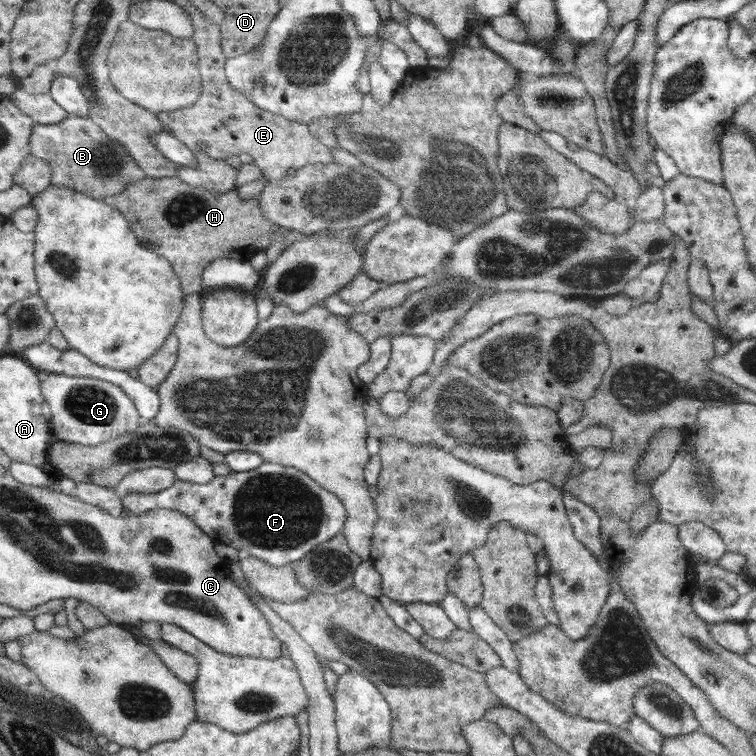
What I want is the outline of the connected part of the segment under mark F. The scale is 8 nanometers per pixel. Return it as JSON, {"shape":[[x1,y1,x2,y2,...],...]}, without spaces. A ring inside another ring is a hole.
{"shape":[[268,462,249,472,215,476,206,484,176,479,170,488,155,493,126,493,121,502,132,515,157,508,176,509,190,517,215,544,228,544,277,567,304,558,318,544,342,533,347,518,340,499,312,478,294,468]]}

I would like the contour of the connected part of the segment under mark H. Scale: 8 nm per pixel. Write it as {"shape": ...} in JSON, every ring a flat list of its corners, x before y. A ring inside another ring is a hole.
{"shape":[[146,176,134,184,124,187,123,193,114,197,106,197,103,202,115,206,126,218,130,229,134,232,142,246,161,255,179,278,182,292,185,295,202,293,202,272,210,262,218,258,232,258,249,261,251,256,260,251,266,251,272,240,284,229,267,220,260,209,260,195,256,194,250,200,242,200,237,189,215,194,204,187,188,185,180,178,152,178]]}

